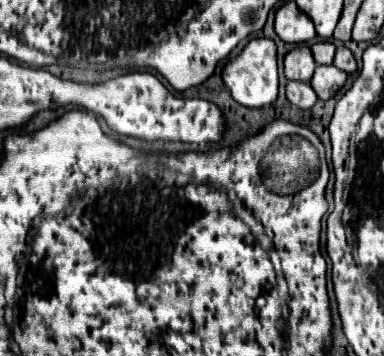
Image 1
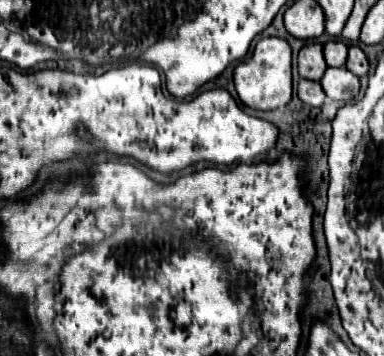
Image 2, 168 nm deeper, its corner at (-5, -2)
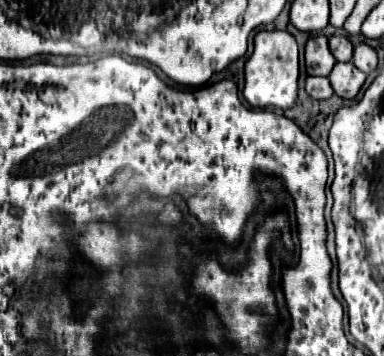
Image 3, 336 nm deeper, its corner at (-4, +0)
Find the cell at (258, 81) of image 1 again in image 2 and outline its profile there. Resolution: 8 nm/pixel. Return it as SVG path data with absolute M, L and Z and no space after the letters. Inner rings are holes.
M261 38L251 58L243 60L233 74L239 100L253 110L275 110L289 104L293 94L291 46L283 38Z

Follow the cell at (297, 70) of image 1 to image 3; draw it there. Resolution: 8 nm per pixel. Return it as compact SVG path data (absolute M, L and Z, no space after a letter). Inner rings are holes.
M312 36L306 42L304 62L306 62L306 72L310 76L328 76L330 74L336 60L328 50L328 38L326 36Z

